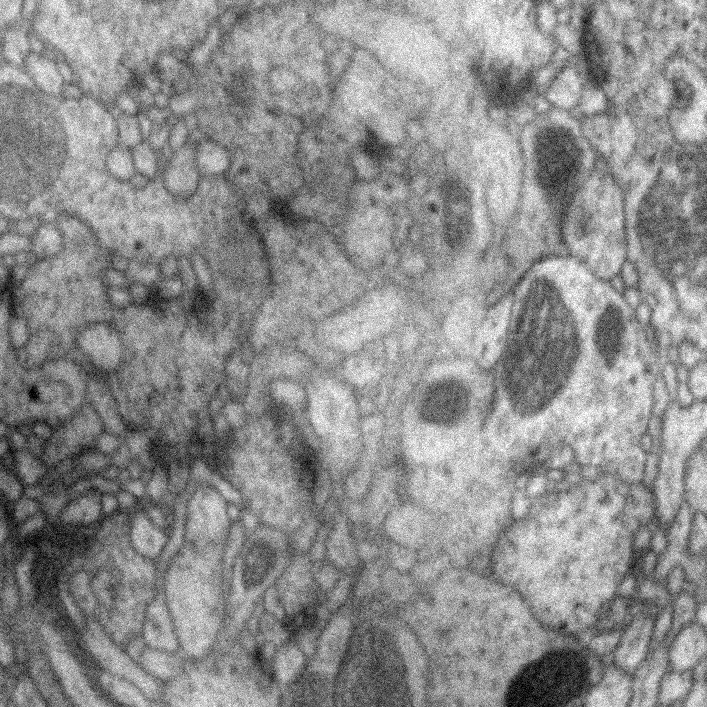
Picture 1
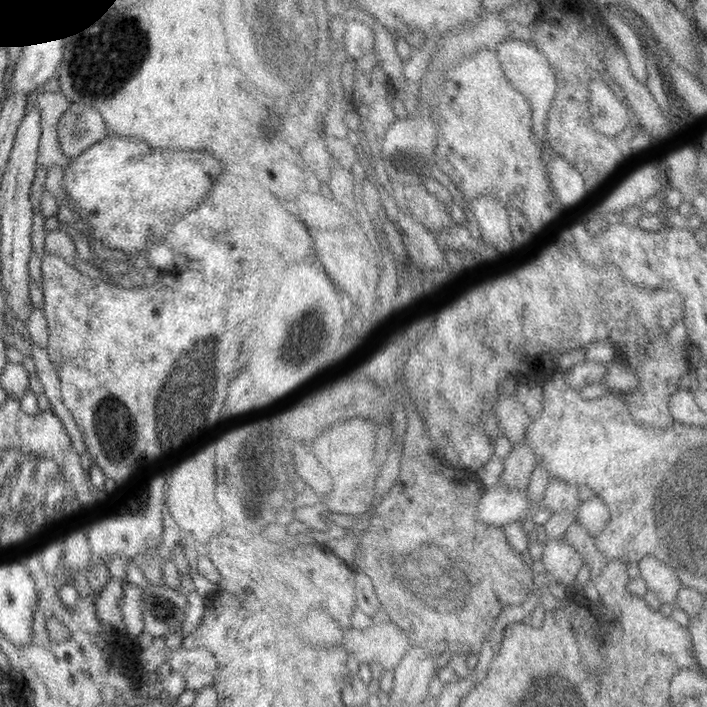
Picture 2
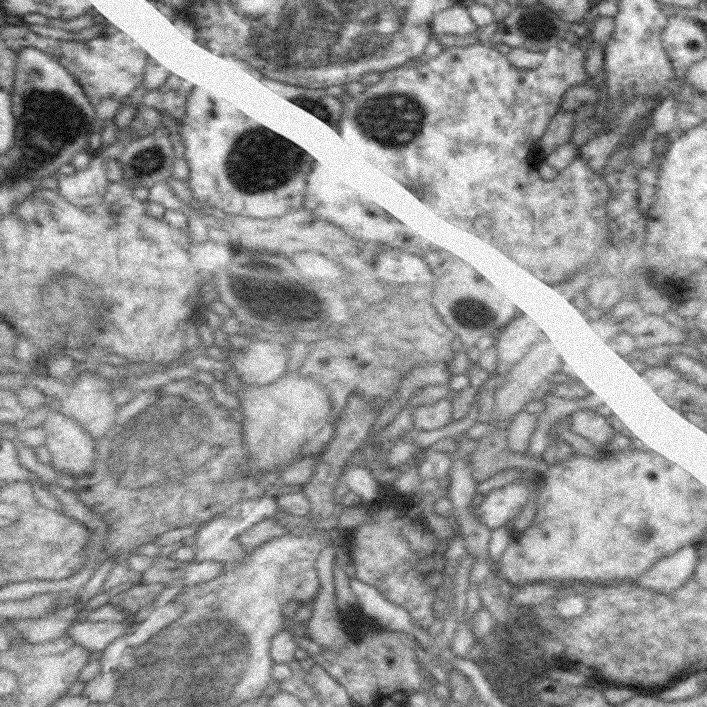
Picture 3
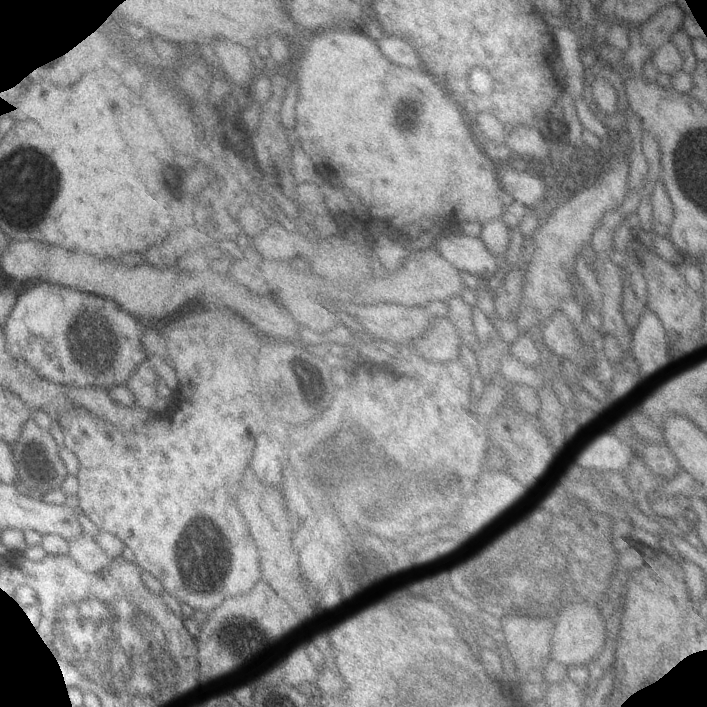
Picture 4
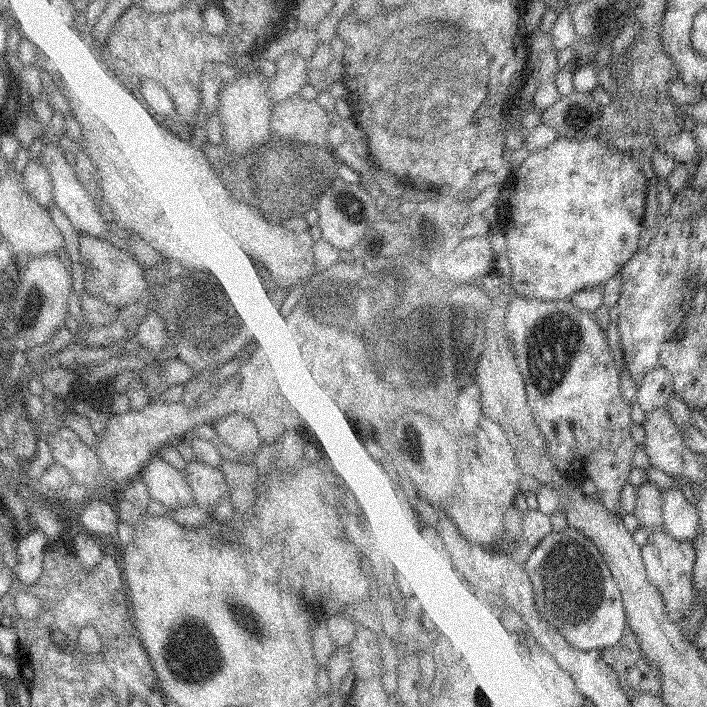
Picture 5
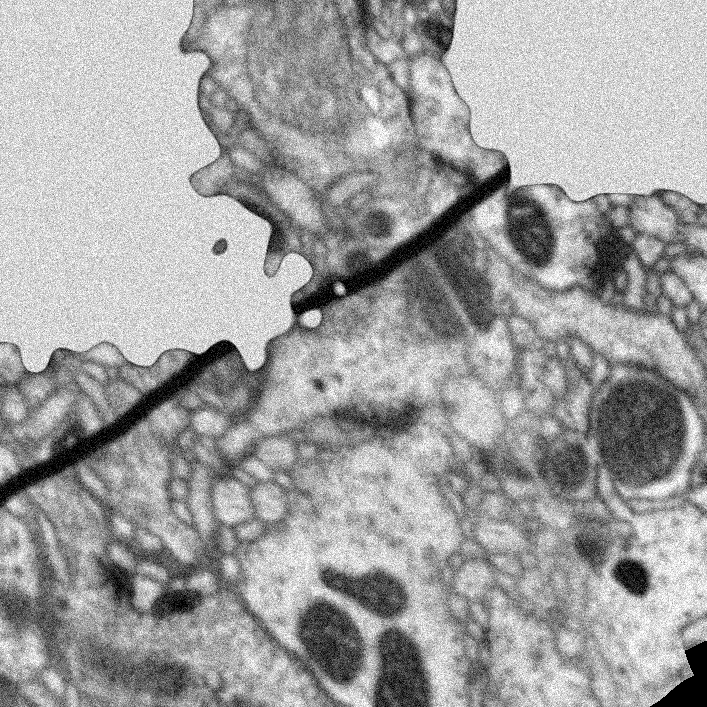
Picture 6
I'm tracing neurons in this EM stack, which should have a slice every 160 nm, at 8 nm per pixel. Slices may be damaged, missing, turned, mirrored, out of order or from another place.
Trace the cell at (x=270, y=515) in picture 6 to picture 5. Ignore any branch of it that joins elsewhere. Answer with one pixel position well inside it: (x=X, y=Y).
(x=207, y=485)

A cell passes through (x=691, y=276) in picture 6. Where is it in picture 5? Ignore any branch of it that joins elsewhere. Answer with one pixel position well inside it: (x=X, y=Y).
(x=682, y=519)

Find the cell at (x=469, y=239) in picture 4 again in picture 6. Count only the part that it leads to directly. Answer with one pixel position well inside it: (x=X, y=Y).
(x=231, y=507)

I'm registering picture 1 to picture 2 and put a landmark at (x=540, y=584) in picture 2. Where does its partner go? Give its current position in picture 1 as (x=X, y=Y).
(x=163, y=89)

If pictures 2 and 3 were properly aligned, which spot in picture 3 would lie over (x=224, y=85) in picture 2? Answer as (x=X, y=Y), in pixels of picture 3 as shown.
(x=702, y=264)

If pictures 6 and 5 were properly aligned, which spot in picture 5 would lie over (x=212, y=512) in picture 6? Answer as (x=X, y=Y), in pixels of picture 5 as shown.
(x=133, y=480)

